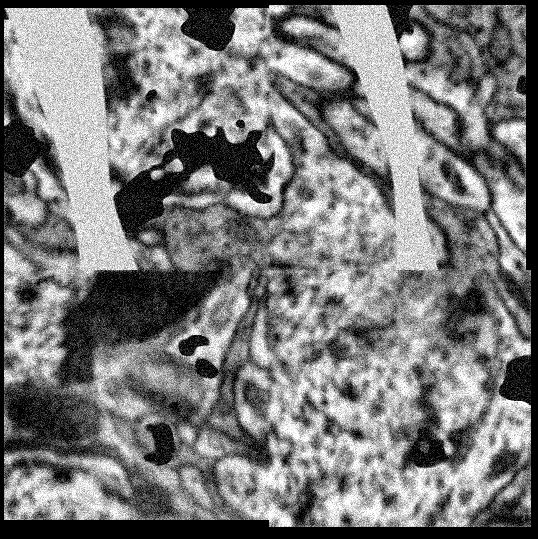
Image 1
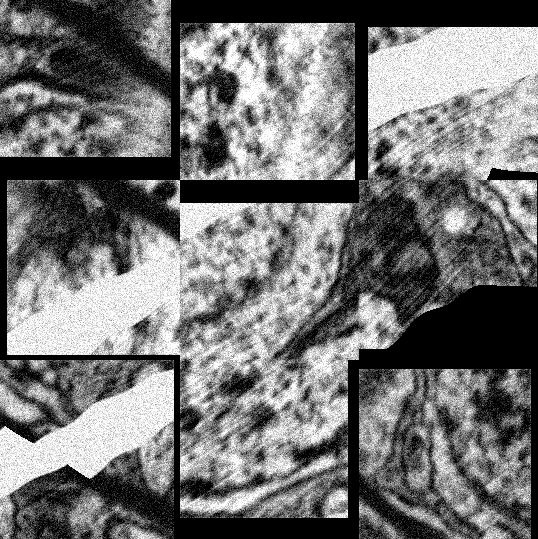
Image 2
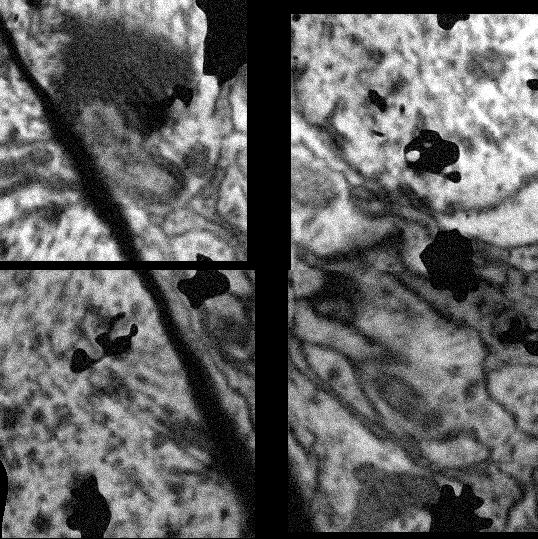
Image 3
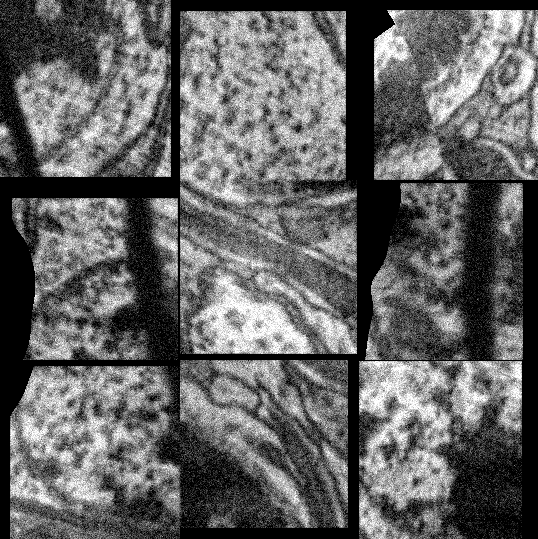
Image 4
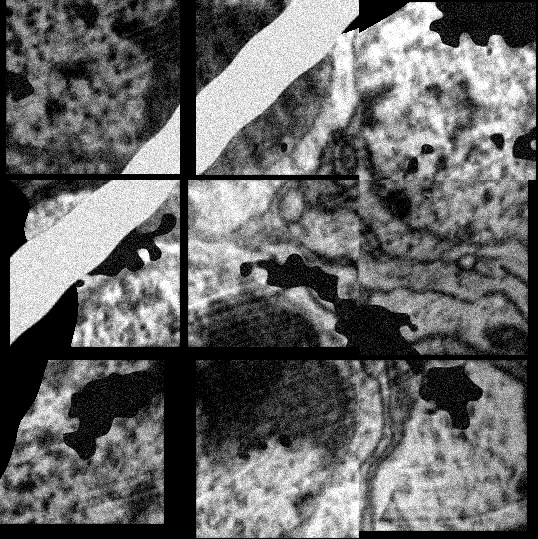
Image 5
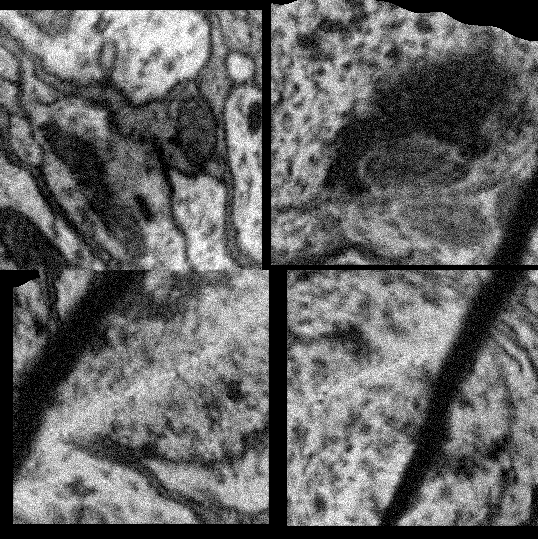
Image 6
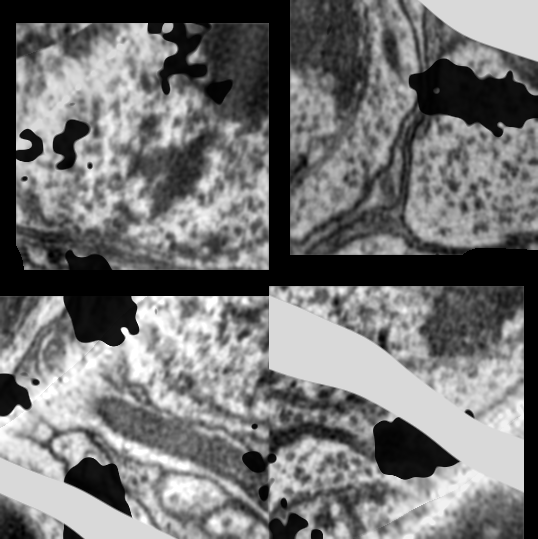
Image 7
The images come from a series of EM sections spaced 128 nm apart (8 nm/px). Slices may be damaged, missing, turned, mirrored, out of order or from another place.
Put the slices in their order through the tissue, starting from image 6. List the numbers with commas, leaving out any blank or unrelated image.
6, 3, 1, 2, 5, 7, 4

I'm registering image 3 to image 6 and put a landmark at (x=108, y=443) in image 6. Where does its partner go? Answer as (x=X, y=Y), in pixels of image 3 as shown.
(x=401, y=186)

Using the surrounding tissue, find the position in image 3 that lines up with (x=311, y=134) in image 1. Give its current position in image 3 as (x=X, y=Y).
(x=328, y=397)

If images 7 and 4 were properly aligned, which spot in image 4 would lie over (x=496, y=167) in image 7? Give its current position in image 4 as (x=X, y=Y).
(x=249, y=110)

